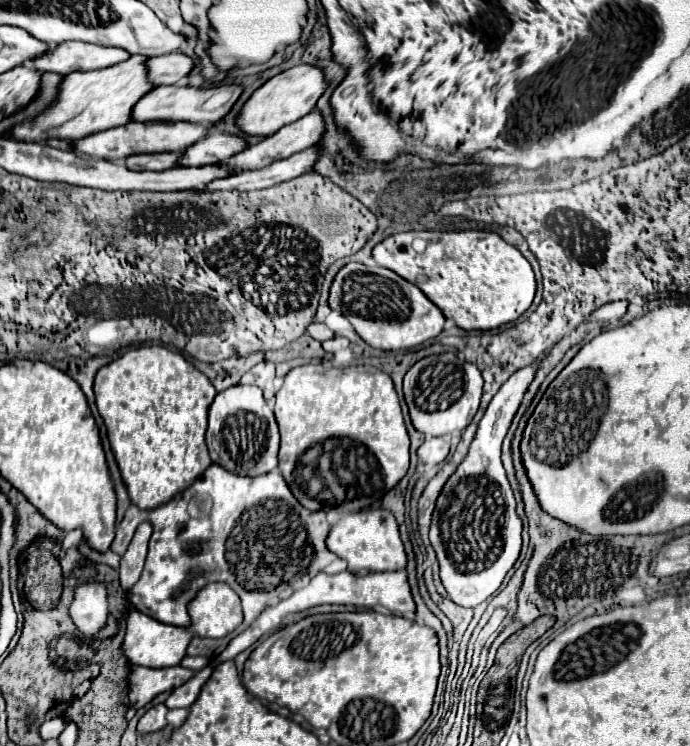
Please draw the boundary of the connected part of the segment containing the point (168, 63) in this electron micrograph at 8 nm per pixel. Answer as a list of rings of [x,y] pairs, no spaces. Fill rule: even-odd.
[[[172,52],[166,56],[148,60],[148,80],[154,86],[178,84],[178,80],[186,78],[194,68],[194,60],[182,52]]]

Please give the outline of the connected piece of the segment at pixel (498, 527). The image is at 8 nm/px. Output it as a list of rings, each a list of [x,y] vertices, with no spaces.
[[[544,352],[530,366],[514,372],[488,404],[468,456],[446,482],[430,526],[430,542],[438,554],[440,578],[448,596],[468,608],[476,608],[490,594],[494,594],[506,572],[514,566],[522,546],[522,520],[516,514],[516,500],[500,460],[502,440],[512,424],[520,402],[536,376],[536,364],[546,356]]]

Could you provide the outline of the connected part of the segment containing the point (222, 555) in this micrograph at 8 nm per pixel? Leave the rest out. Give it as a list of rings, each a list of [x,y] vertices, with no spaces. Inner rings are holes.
[[[212,464],[190,490],[180,492],[168,504],[150,512],[130,506],[118,524],[112,550],[124,554],[142,522],[150,522],[154,534],[150,538],[144,572],[128,590],[128,602],[164,624],[188,624],[188,600],[208,582],[226,582],[240,596],[244,606],[244,622],[234,632],[240,634],[260,616],[268,602],[292,586],[294,580],[308,574],[310,578],[316,576],[336,558],[326,548],[330,532],[326,512],[312,512],[298,504],[280,470],[272,470],[266,476],[244,478]],[[230,538],[234,538],[234,564],[228,546]],[[192,542],[204,542],[202,556],[190,554]],[[192,574],[196,576],[190,578]],[[184,580],[186,588],[180,588]]]

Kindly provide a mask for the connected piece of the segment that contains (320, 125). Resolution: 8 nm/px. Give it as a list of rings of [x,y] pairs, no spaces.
[[[314,108],[298,122],[280,128],[276,134],[268,136],[260,144],[246,148],[246,152],[240,152],[240,156],[232,156],[224,164],[228,168],[238,168],[238,170],[258,170],[270,166],[276,160],[282,160],[286,156],[292,156],[318,144],[324,132],[326,132],[324,118],[318,112],[318,108]]]

